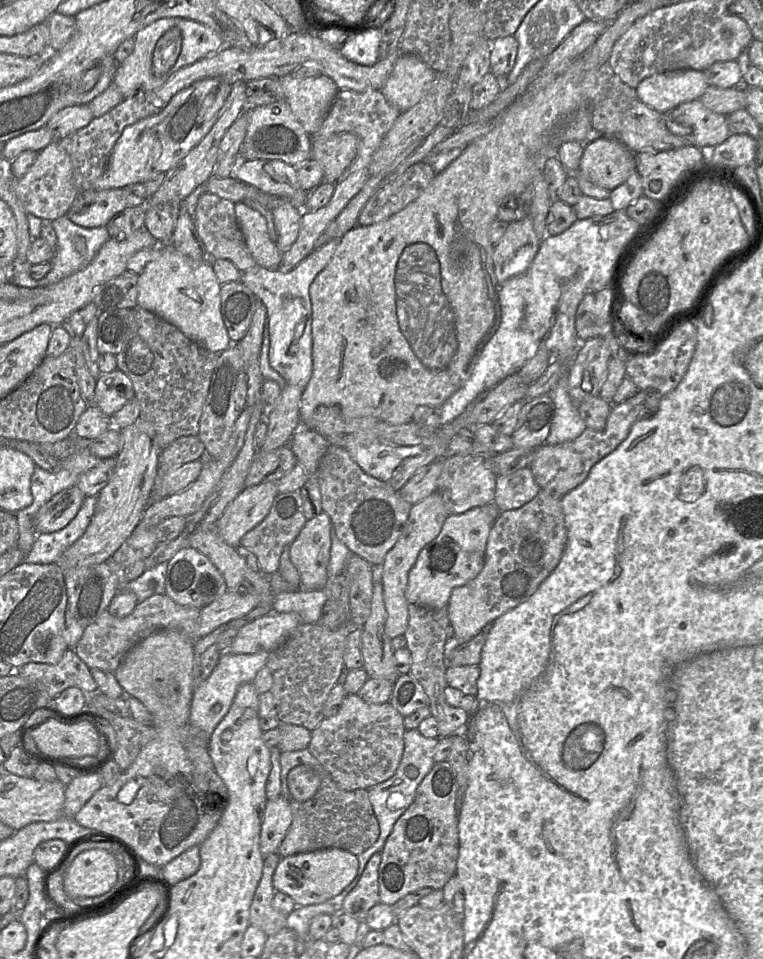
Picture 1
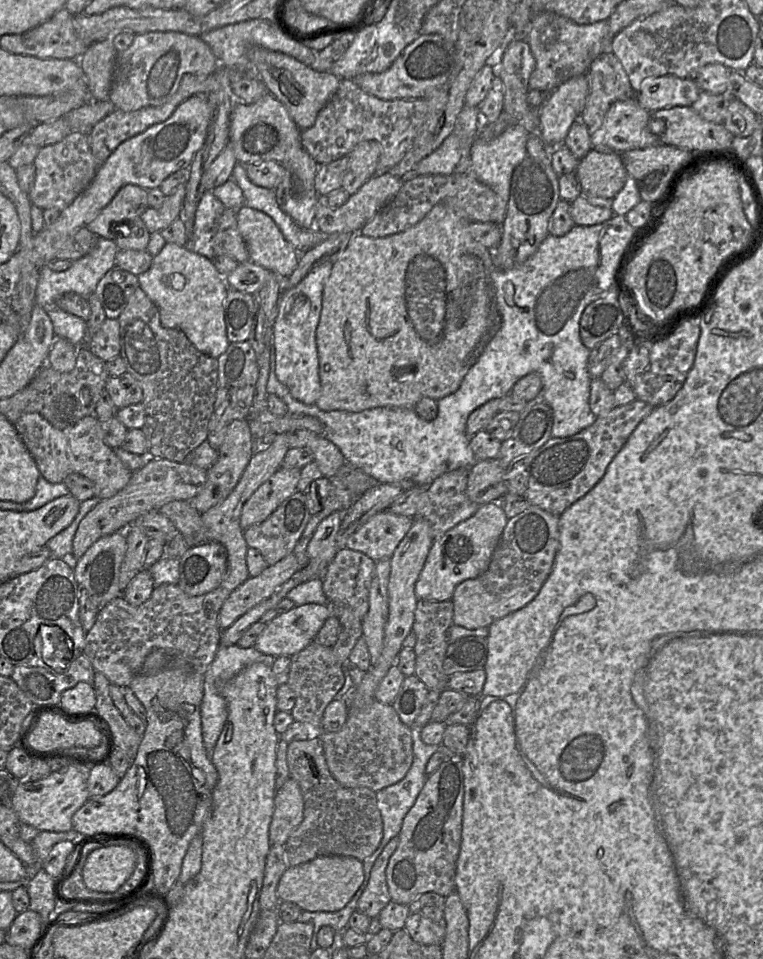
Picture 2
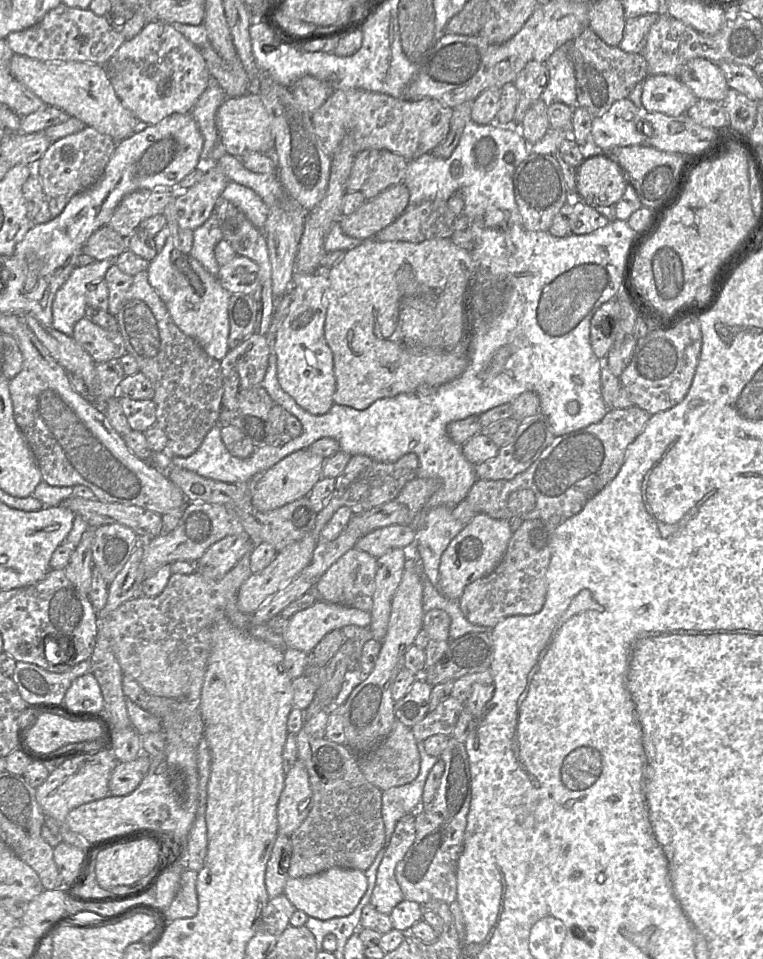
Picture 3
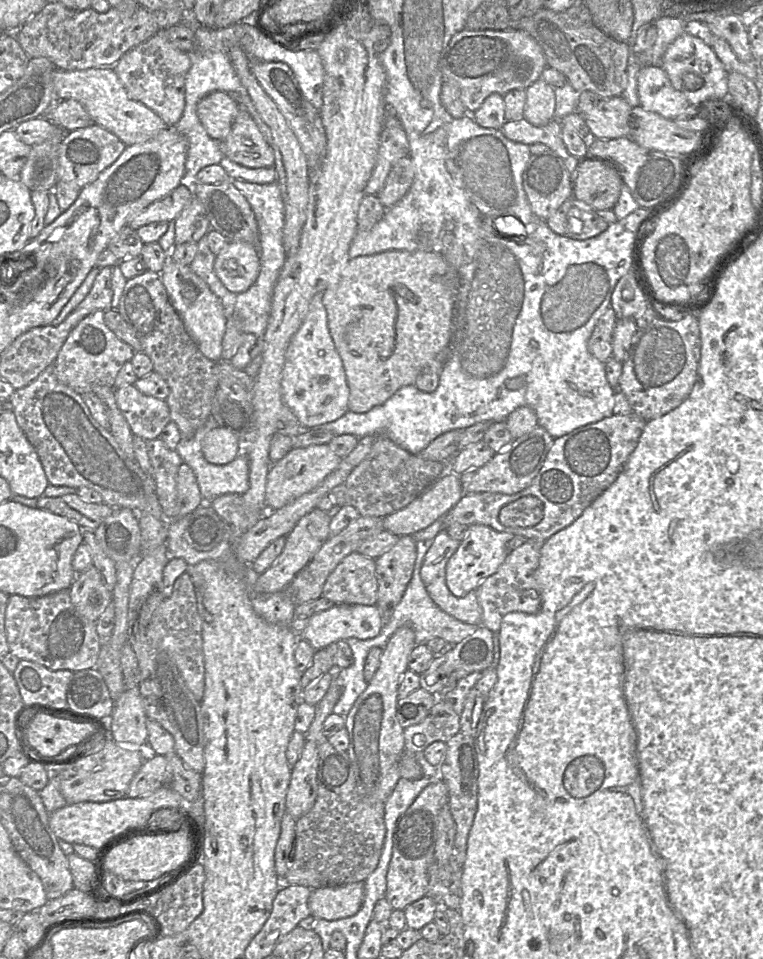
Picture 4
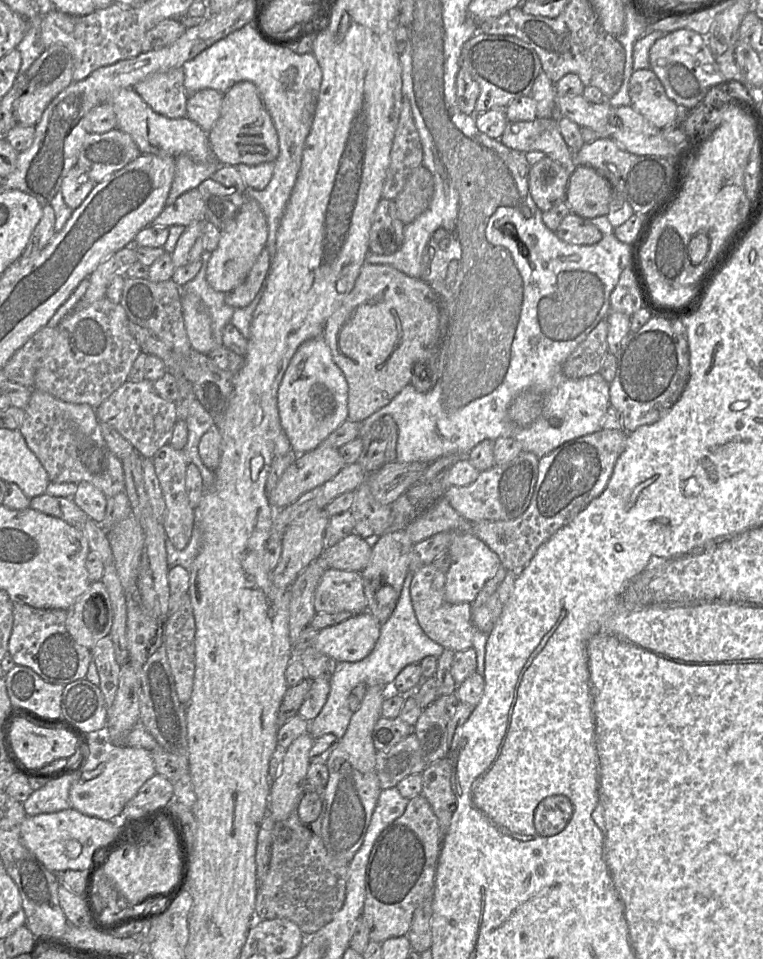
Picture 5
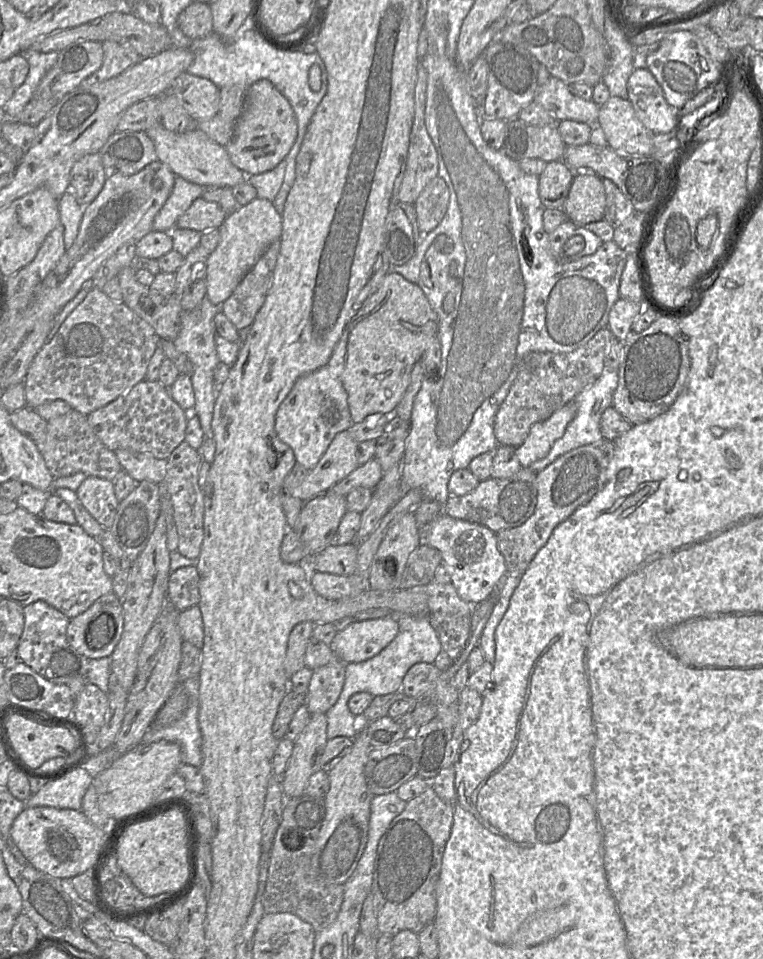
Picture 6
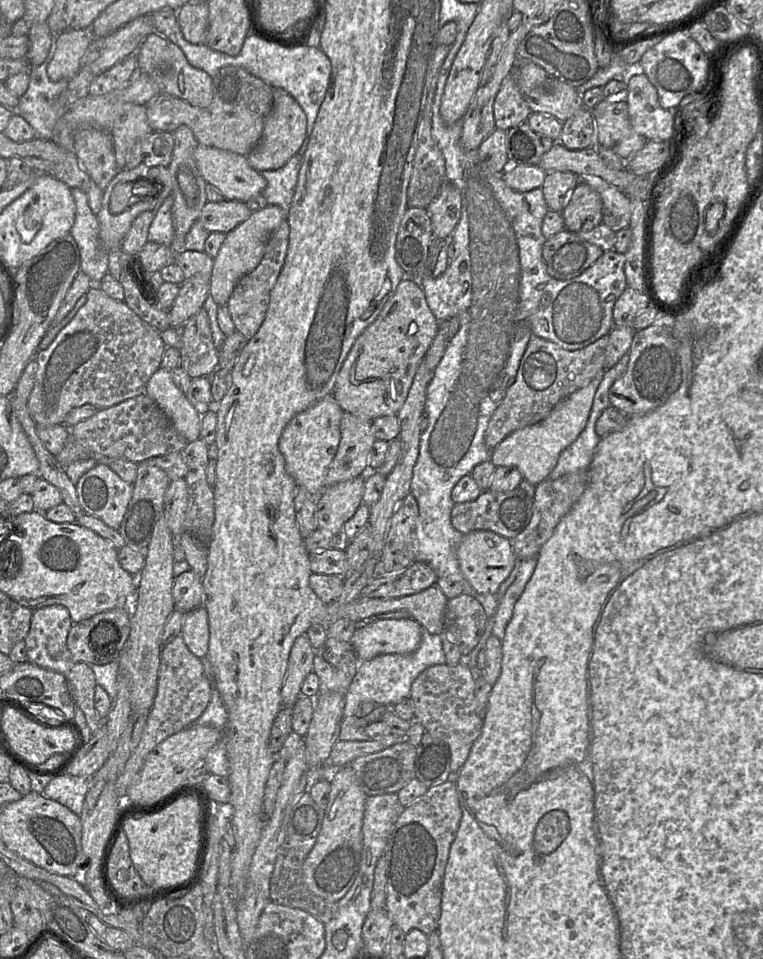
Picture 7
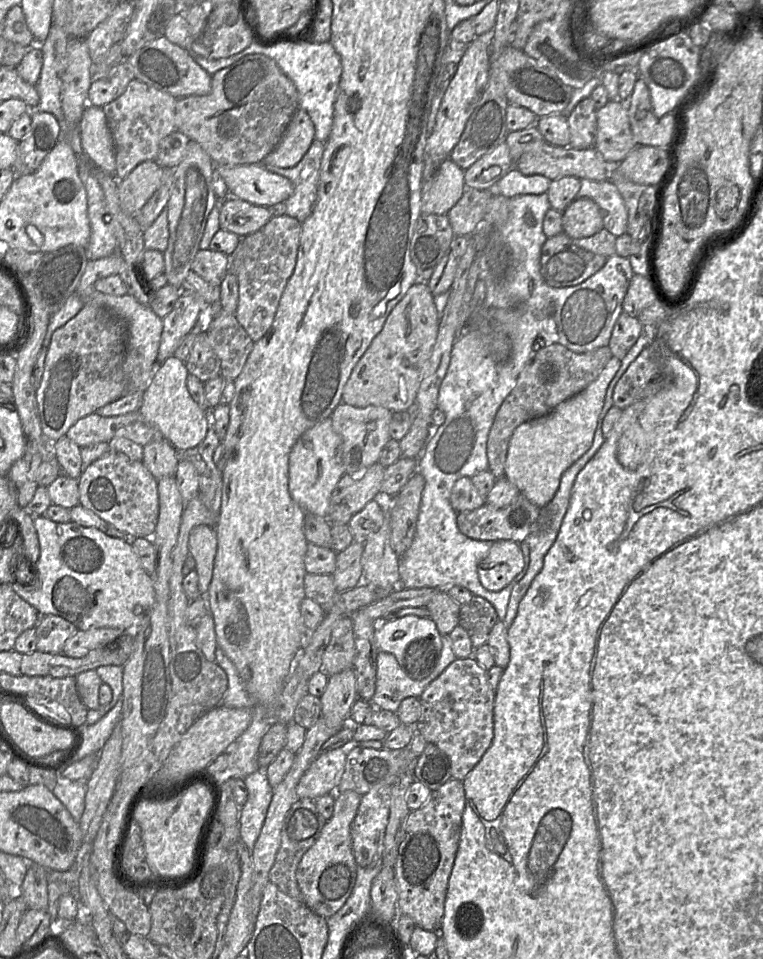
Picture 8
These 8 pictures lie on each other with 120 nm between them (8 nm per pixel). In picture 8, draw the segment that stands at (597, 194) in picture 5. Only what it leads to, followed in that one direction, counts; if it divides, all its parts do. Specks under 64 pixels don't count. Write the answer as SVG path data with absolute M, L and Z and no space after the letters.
M588 197L576 198L566 207L562 225L571 239L590 237L604 229L599 206Z

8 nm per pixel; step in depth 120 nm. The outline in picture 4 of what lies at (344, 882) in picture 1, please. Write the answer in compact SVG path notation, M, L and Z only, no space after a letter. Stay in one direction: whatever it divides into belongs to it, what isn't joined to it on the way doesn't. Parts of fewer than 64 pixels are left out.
M364 882L312 889L308 906L311 916L337 920L355 915L364 899Z

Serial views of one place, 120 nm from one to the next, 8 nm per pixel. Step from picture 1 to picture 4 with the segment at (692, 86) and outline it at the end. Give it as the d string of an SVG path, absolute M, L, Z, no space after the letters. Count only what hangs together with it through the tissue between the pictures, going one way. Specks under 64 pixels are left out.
M642 66L637 74L639 106L662 117L674 120L690 105L683 93L672 86L660 66Z

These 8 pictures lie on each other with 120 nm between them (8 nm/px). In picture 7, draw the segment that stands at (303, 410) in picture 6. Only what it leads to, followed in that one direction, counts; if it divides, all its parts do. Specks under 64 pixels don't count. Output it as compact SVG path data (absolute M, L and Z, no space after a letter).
M334 395L326 396L311 408L296 414L280 436L279 449L284 456L287 473L298 487L305 488L314 498L326 488L326 474L341 439L340 423L343 413Z

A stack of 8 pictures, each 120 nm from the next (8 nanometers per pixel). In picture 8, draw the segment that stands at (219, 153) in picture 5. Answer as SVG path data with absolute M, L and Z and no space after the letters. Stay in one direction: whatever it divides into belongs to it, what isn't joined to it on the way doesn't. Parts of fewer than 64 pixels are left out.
M298 108L276 146L262 163L280 168L295 166L308 151L315 139L314 124L308 113Z

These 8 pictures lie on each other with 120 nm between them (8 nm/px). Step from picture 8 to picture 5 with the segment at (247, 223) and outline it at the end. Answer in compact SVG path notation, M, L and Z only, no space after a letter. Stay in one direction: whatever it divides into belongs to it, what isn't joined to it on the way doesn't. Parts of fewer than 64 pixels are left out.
M193 188L180 195L173 204L165 205L151 225L186 227L199 220L206 220L205 204L198 189Z

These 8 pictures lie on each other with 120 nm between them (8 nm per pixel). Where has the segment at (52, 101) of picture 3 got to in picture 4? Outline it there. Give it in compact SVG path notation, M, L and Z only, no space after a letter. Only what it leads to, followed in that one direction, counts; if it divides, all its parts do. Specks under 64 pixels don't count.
M89 68L86 70L65 71L56 69L53 74L55 100L73 99L78 101L97 124L116 135L126 146L143 143L168 125L152 109L128 95L113 68Z

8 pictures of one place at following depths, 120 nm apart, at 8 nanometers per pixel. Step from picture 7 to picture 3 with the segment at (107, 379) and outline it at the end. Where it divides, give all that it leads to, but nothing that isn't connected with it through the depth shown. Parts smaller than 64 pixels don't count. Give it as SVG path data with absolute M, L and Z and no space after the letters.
M82 318L76 323L72 337L95 363L119 360L127 354L119 331L102 328L87 318Z

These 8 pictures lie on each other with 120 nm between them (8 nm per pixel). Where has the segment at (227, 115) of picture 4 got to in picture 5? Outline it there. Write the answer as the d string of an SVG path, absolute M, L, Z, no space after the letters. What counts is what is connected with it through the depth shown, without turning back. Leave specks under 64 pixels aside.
M215 89L199 90L187 98L187 117L209 132L221 115L224 94Z

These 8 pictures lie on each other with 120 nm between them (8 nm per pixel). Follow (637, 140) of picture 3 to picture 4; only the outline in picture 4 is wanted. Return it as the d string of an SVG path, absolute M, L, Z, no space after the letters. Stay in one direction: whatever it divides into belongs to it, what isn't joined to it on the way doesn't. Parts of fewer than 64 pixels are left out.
M620 96L602 99L592 110L580 114L591 134L598 139L631 138L631 110L632 107Z

